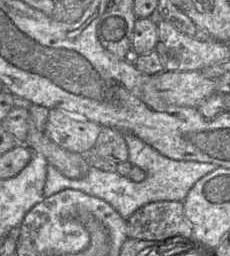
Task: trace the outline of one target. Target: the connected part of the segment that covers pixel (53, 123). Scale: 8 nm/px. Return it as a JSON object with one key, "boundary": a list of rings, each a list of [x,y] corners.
{"boundary":[[[49,109],[44,134],[71,152],[82,154],[93,149],[102,126],[90,120],[74,120],[65,113]]]}

